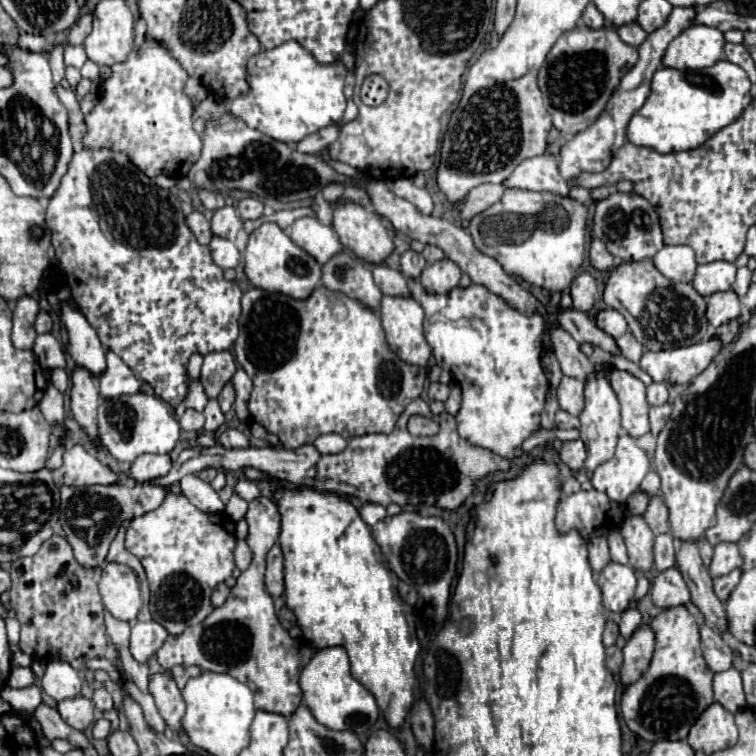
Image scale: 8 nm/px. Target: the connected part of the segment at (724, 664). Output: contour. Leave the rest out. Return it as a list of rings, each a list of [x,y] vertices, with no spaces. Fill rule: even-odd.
[[[701,623],[701,651],[713,673],[721,673],[733,667],[733,649],[721,639],[717,631],[713,631],[707,623]]]

